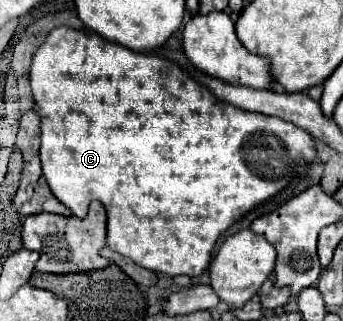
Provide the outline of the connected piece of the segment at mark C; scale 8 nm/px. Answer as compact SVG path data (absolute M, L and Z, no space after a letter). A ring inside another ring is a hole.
M71 27L53 29L47 35L45 43L33 55L29 77L31 77L31 89L33 89L37 113L41 115L39 158L41 165L43 165L43 175L45 175L51 191L77 217L85 217L87 207L93 199L101 201L107 211L107 247L111 247L113 251L133 259L137 265L141 265L149 271L155 271L155 273L165 273L169 277L175 277L175 275L197 277L197 275L201 275L209 267L211 251L223 231L227 231L235 223L243 221L255 207L265 205L265 203L273 201L279 193L283 193L293 183L293 179L301 173L301 163L313 165L317 161L317 147L315 147L313 137L307 131L303 131L279 117L267 117L261 113L251 113L251 111L243 111L239 107L233 107L231 103L225 103L223 99L215 97L205 85L201 85L179 63L175 63L163 55L155 55L155 53L145 55L145 53L129 51L123 45L103 41L97 33L85 33L85 31L77 31ZM163 67L169 67L171 75L161 75L159 69L163 69Z

